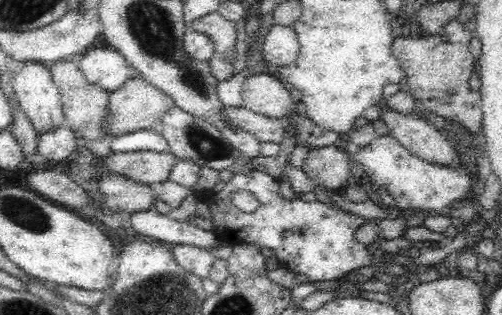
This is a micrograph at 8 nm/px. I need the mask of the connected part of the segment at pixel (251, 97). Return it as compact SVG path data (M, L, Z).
M269 72L251 74L243 83L242 105L267 117L279 119L294 109L291 92Z

